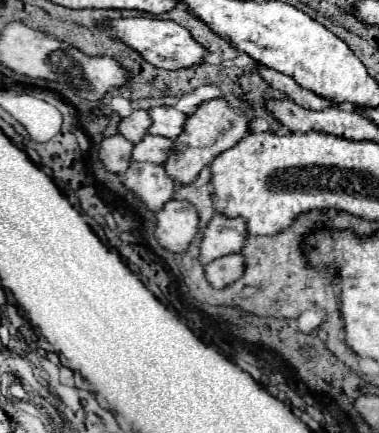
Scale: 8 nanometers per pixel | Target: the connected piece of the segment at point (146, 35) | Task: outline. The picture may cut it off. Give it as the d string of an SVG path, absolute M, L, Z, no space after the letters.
M151 17L117 19L109 23L109 31L113 31L125 45L133 47L145 61L161 69L195 67L195 65L201 65L203 57L207 55L207 49L201 43L197 43L185 27L173 21L161 21L161 19L151 19Z

